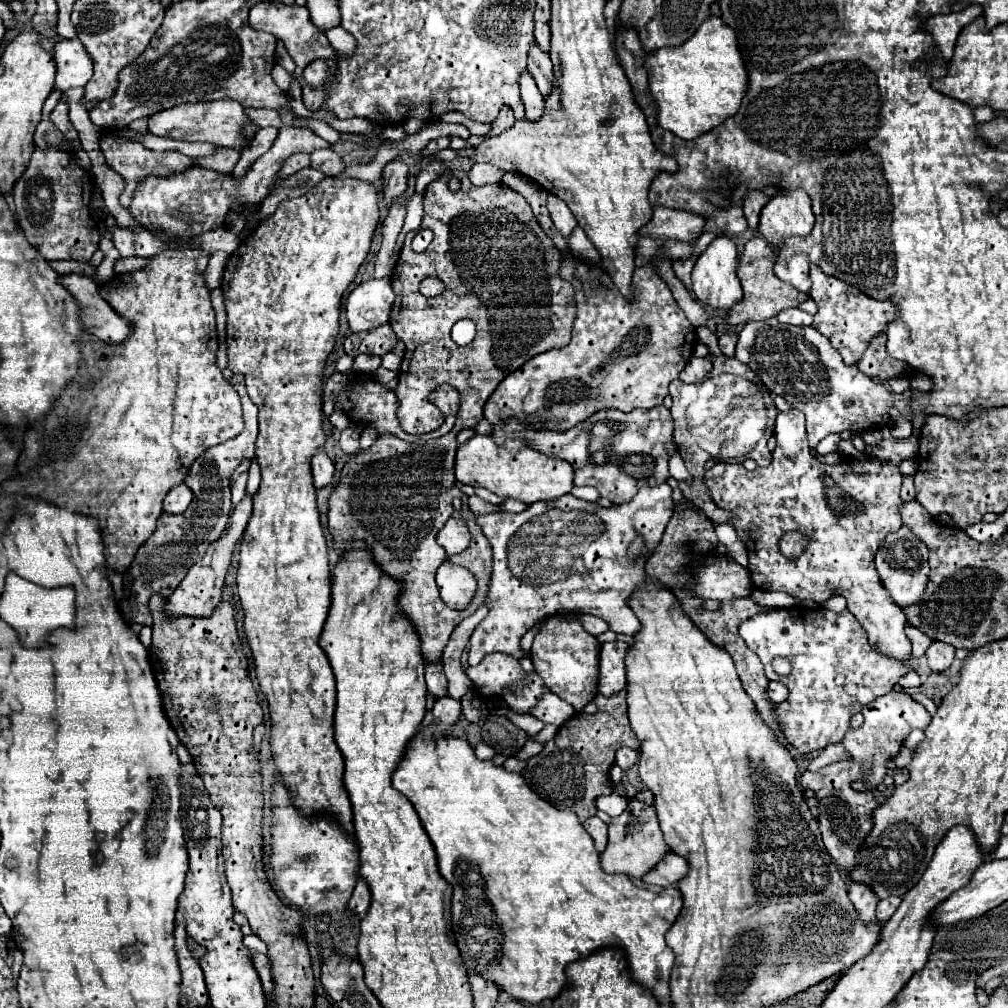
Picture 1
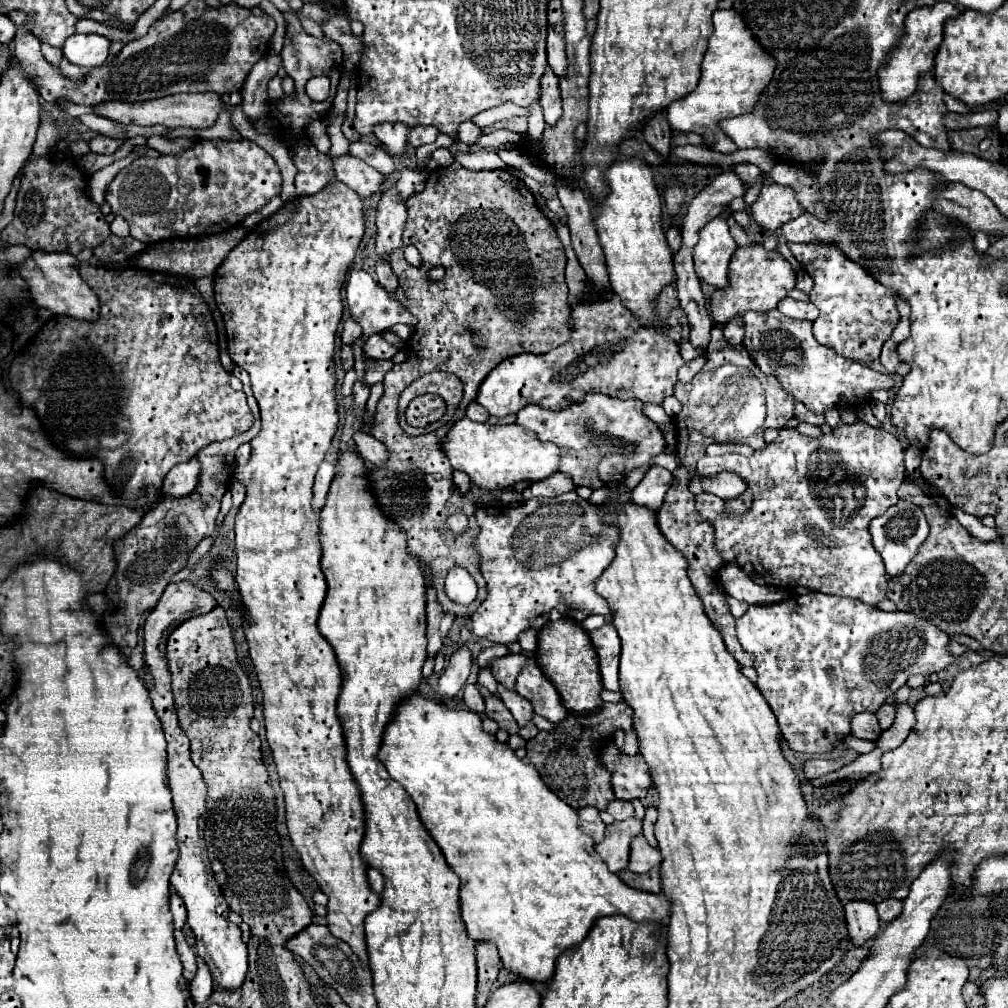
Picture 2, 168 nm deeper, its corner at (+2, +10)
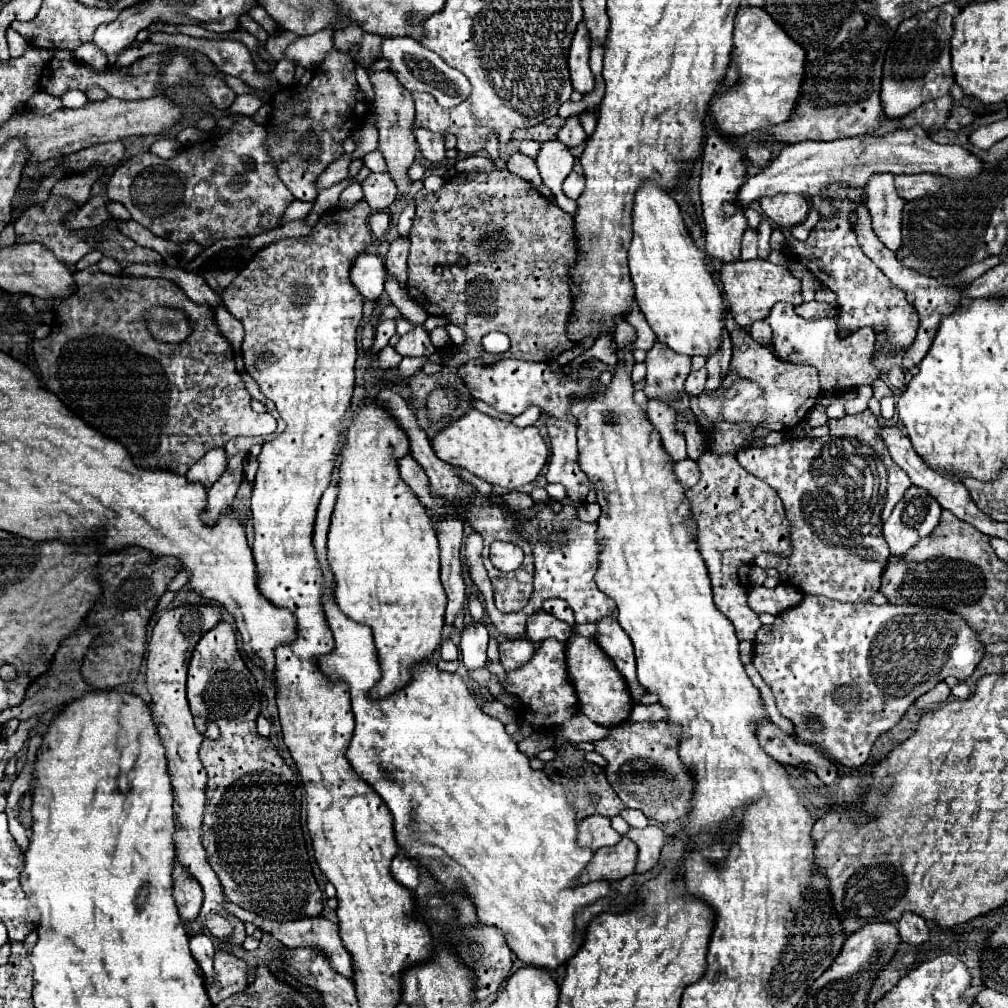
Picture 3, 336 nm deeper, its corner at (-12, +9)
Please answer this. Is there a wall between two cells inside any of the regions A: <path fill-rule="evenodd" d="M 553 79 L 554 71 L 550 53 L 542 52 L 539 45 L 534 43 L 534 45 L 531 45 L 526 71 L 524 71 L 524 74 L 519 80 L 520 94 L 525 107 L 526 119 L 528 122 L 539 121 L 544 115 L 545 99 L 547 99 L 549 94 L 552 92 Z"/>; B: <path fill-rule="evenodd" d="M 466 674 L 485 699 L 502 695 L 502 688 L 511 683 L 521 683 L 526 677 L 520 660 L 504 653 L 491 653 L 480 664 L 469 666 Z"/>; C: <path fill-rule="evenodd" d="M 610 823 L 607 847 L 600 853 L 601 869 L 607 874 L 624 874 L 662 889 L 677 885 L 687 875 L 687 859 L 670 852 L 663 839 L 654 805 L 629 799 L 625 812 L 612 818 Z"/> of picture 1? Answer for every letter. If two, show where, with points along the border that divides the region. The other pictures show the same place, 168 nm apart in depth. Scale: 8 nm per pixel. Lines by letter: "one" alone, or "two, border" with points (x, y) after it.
A: two, border (526, 71), (530, 73), (536, 88), (544, 99)
B: one
C: two, border (669, 850), (654, 865), (639, 878)

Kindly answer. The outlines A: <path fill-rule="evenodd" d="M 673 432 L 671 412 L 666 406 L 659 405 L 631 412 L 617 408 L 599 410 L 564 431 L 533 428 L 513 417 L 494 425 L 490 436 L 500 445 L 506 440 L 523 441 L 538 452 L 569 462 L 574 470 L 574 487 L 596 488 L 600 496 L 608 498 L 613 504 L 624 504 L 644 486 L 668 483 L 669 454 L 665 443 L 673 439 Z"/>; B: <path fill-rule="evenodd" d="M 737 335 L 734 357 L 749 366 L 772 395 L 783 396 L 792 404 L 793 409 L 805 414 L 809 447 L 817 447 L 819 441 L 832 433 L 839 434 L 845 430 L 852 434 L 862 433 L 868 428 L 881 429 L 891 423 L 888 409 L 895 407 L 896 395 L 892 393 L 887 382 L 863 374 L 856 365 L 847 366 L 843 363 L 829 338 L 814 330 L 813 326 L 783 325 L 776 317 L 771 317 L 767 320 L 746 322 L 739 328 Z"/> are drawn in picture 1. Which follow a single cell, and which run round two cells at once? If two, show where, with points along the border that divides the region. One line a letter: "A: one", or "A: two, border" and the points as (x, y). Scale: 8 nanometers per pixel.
A: one
B: one

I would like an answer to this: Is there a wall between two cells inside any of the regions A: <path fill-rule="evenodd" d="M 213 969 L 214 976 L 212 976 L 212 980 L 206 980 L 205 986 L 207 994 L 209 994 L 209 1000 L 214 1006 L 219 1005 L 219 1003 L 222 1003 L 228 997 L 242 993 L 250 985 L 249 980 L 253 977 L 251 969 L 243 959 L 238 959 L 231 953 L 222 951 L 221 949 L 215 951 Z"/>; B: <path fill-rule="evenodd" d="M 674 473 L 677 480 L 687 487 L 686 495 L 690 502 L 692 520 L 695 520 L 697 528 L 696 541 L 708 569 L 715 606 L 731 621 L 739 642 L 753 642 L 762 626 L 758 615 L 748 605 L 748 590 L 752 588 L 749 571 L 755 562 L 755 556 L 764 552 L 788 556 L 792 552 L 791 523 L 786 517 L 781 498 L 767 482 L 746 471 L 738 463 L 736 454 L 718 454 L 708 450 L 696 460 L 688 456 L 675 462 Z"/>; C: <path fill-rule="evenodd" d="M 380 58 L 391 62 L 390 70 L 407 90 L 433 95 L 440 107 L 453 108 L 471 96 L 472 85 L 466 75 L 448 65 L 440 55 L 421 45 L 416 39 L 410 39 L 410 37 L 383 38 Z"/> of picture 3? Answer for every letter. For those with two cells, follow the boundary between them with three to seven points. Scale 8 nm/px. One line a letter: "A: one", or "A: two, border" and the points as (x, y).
A: one
B: two, border (696, 460), (699, 478), (696, 483), (687, 488)
C: one

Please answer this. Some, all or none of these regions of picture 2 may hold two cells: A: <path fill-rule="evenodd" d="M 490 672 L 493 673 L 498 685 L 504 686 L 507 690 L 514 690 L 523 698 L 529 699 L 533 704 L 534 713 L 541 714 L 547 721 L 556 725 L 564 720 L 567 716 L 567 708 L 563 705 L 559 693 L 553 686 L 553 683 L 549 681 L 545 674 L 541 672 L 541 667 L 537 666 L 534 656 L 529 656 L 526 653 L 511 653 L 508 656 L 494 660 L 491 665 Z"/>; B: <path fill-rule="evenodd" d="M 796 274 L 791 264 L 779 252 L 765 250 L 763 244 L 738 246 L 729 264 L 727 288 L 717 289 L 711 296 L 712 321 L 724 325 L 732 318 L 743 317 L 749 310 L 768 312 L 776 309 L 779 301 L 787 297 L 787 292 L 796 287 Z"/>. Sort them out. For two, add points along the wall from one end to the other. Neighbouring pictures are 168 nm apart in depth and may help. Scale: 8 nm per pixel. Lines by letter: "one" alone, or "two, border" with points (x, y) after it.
A: two, border (529, 656), (515, 680), (514, 690)
B: one

